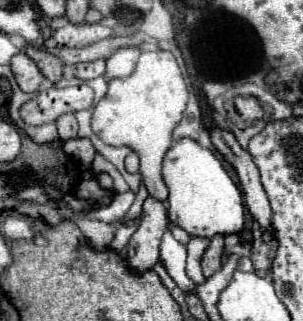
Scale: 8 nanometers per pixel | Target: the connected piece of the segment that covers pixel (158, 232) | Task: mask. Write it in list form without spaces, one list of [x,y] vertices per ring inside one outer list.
[[[147,196],[147,200],[143,202],[139,228],[127,244],[127,262],[131,268],[145,272],[159,262],[159,244],[167,224],[169,218],[165,204]]]

